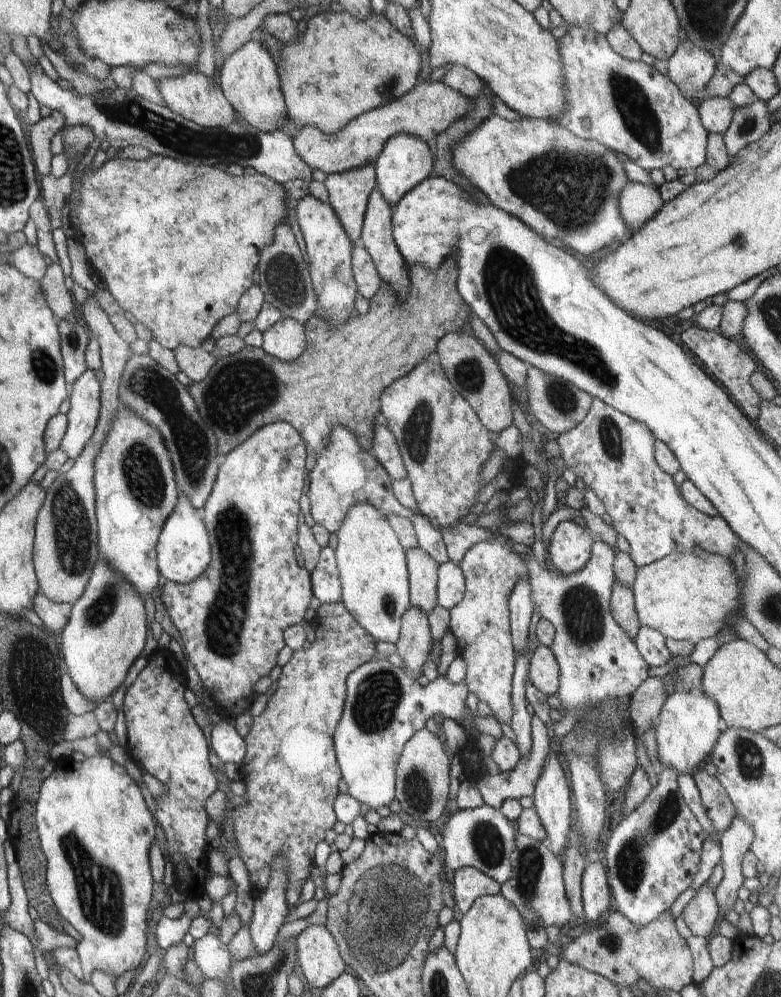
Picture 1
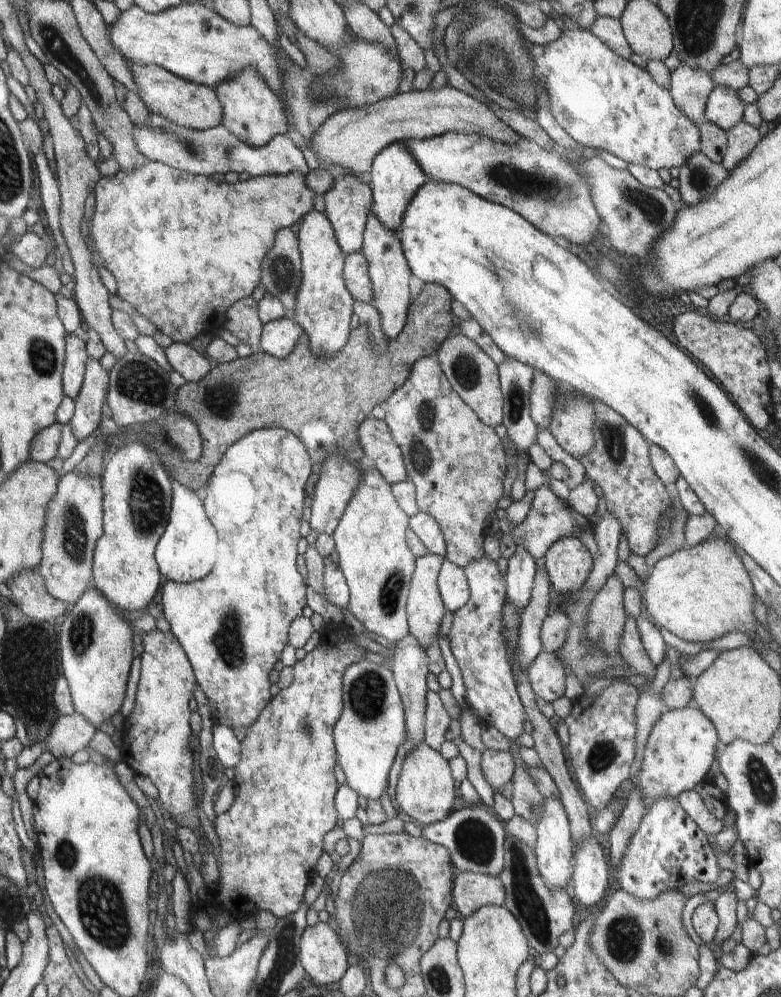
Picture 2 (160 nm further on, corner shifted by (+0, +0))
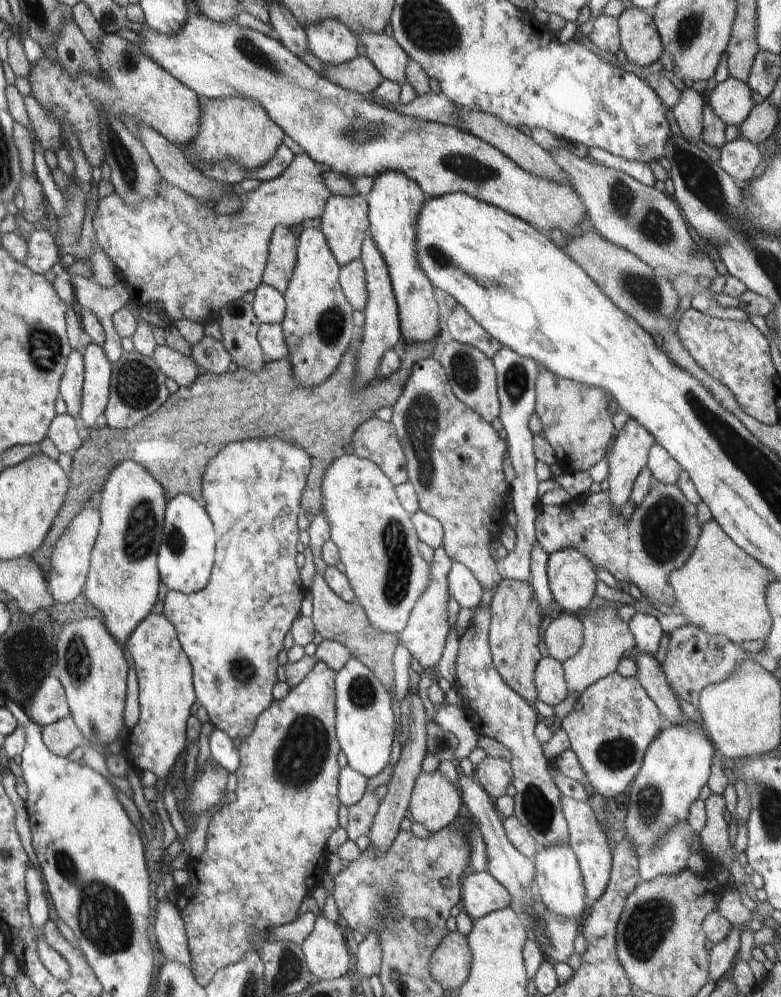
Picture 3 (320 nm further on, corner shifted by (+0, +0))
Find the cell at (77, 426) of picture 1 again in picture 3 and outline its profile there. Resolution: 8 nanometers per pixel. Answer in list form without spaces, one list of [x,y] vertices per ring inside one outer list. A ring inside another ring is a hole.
[[[94,342],[82,354],[84,378],[78,419],[80,425],[95,426],[96,418],[105,411],[108,404],[113,366],[102,347]]]

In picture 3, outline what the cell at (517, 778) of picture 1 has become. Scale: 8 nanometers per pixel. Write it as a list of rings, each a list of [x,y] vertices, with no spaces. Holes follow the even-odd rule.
[[[561,794],[561,805],[569,826],[569,844],[577,856],[581,868],[587,901],[589,903],[595,902],[604,894],[610,880],[613,852],[610,851],[610,846],[608,845],[609,839],[606,837],[601,824],[596,821],[595,811],[592,810],[588,803],[577,801]]]

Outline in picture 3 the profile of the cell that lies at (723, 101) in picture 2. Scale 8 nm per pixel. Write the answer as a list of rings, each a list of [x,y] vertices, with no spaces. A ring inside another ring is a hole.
[[[729,77],[711,90],[706,104],[726,125],[740,126],[755,105],[750,87],[741,80]]]

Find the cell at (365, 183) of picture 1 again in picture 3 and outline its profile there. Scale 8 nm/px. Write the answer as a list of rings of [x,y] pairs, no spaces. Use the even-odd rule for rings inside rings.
[[[362,194],[351,197],[330,195],[325,204],[319,228],[326,239],[330,252],[341,267],[361,258],[361,248],[369,230],[368,209],[366,196]]]

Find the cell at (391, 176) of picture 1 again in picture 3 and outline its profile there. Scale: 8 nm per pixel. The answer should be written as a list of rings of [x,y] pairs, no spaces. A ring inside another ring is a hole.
[[[386,171],[374,177],[374,186],[366,196],[370,236],[385,260],[397,300],[401,337],[406,343],[428,343],[440,334],[438,305],[434,285],[423,272],[417,257],[416,225],[427,199],[416,182],[398,171]]]

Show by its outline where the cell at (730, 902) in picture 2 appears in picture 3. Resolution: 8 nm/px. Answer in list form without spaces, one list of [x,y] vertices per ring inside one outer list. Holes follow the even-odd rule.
[[[731,924],[730,934],[709,952],[709,980],[717,981],[732,971],[740,948],[740,928]]]

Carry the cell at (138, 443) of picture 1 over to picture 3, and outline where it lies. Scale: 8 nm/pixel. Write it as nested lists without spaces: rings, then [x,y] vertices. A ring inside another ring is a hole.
[[[126,459],[112,469],[101,490],[101,495],[99,510],[101,523],[91,552],[89,571],[82,594],[91,606],[102,614],[101,621],[106,630],[109,630],[109,633],[123,648],[126,639],[132,634],[138,623],[152,612],[152,608],[158,601],[161,576],[157,567],[157,558],[168,500],[162,485],[158,484],[158,481],[154,480],[141,464],[130,459]]]

